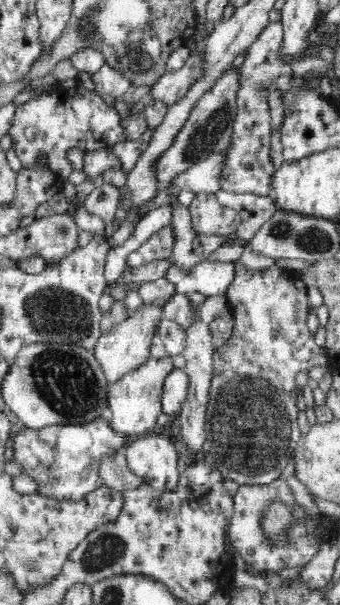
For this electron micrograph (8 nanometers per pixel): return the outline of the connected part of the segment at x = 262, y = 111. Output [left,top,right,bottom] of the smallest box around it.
[221,22,292,194]

